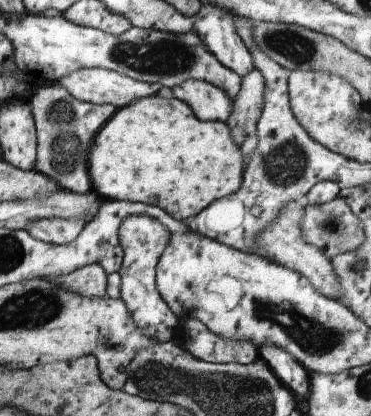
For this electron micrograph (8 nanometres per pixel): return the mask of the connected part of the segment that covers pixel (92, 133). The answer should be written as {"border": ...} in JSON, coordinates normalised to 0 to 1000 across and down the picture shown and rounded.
{"border":[[[121,202],[73,238],[97,291],[102,329],[97,409],[146,428],[173,457],[208,466],[248,459],[237,385],[261,320],[307,276],[313,255],[251,250],[202,236],[181,214]]]}

